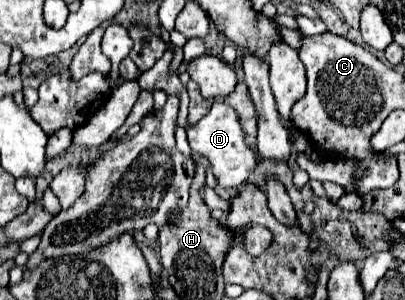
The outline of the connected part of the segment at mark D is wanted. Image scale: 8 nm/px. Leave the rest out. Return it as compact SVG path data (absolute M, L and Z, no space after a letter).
M216 101L210 113L188 129L188 143L194 153L210 161L214 177L222 187L240 187L248 179L248 169L256 165L256 153L244 143L244 133L238 125L238 117L234 109L224 101Z

